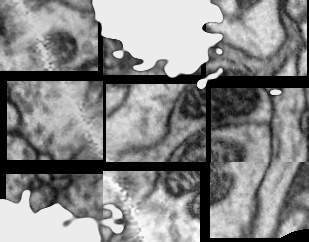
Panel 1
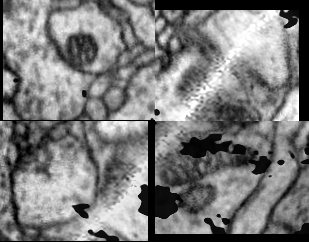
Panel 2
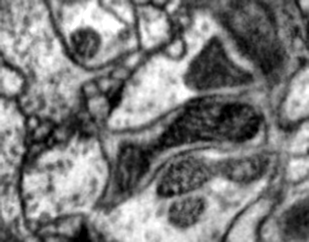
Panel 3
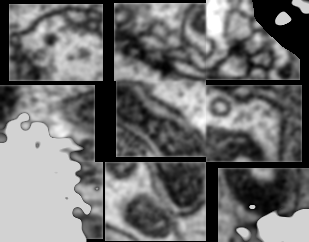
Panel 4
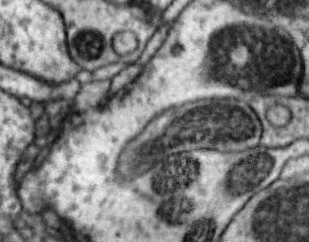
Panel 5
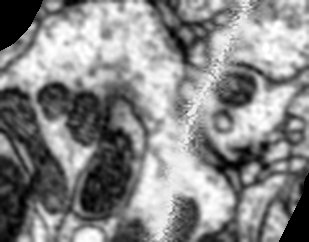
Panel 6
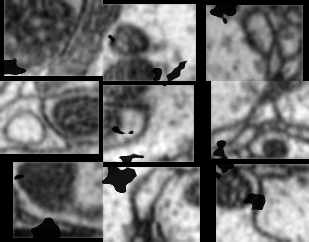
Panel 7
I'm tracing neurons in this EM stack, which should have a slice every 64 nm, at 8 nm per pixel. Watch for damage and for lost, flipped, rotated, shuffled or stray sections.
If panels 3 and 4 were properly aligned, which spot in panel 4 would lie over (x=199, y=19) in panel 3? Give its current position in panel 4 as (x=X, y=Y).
(x=256, y=114)

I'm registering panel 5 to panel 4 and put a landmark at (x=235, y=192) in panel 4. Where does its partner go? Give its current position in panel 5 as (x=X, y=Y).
(x=253, y=86)

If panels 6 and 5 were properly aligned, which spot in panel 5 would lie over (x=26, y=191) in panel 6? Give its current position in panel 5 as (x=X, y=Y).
(x=263, y=192)

